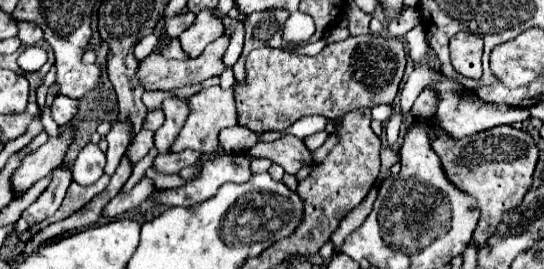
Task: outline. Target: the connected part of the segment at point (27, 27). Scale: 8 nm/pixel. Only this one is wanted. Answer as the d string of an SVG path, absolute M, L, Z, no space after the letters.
M18 22L16 26L18 26L18 38L24 44L32 46L38 40L42 40L42 32L40 32L40 28L36 28L36 24L32 24L32 22Z

